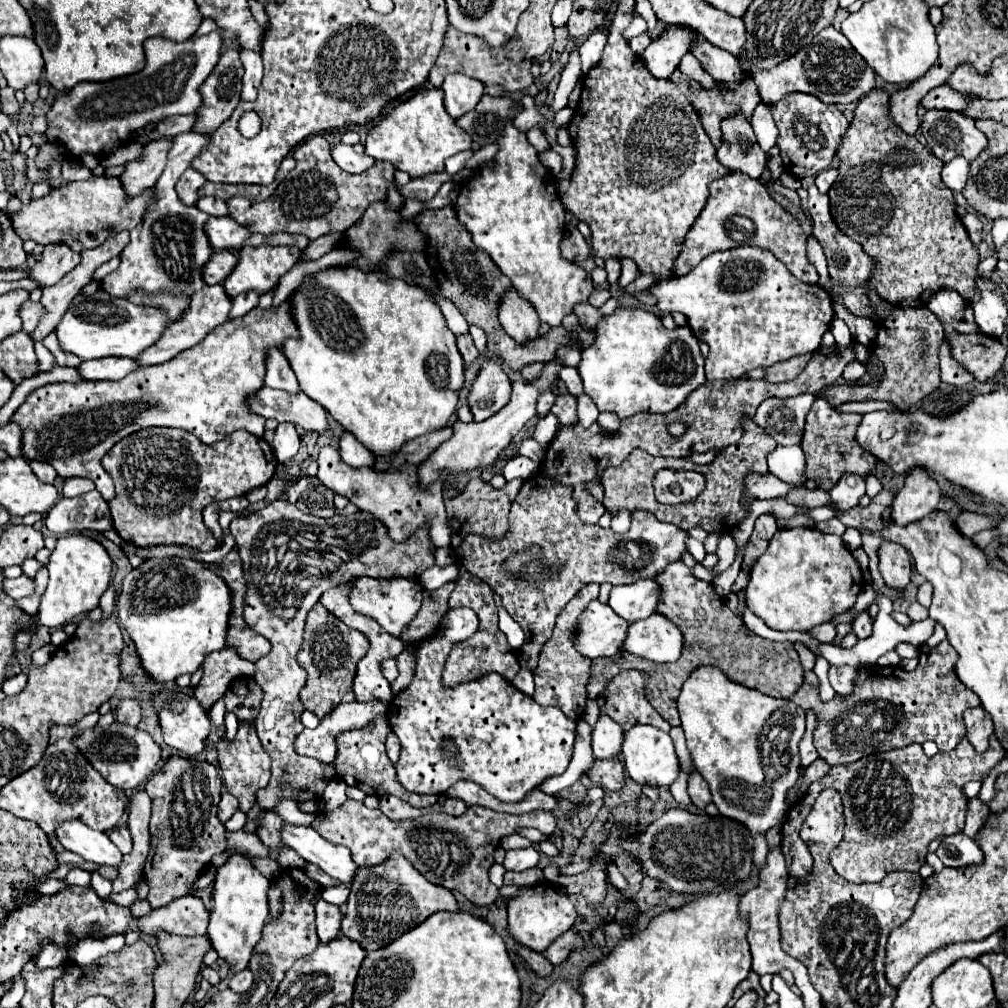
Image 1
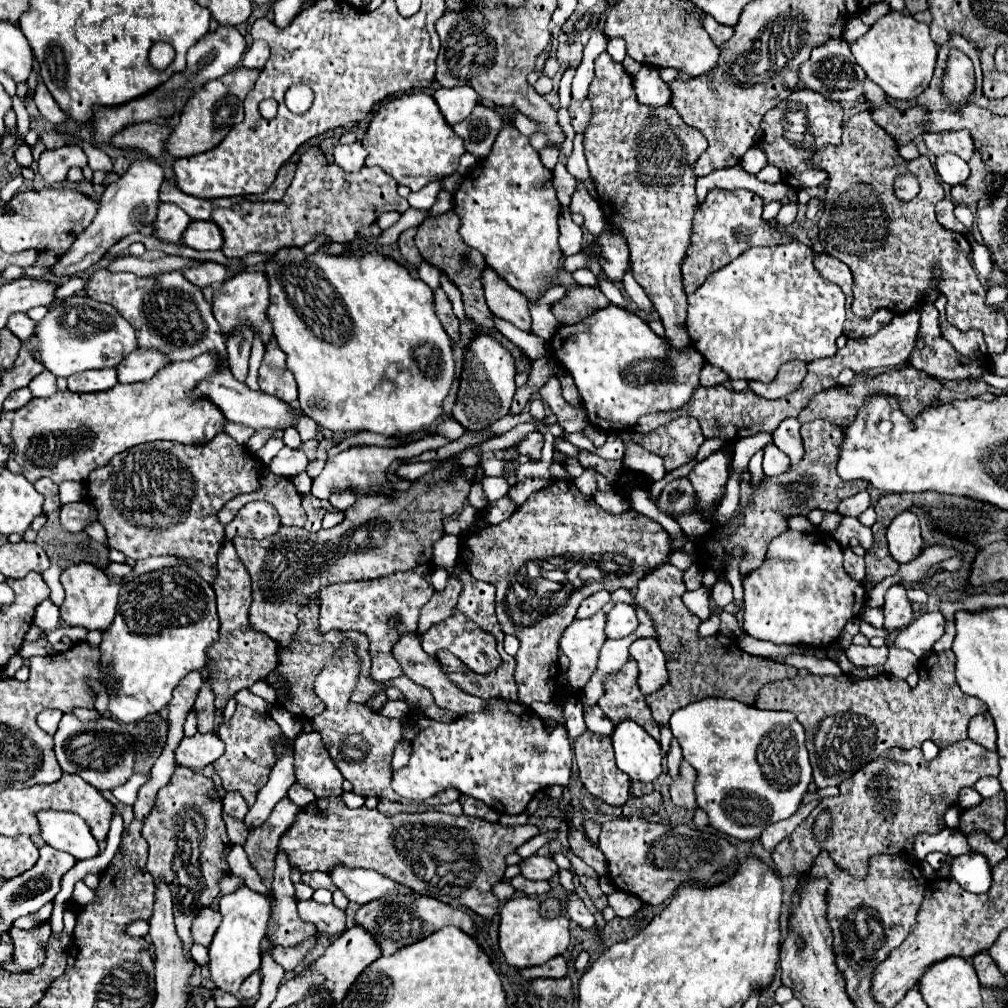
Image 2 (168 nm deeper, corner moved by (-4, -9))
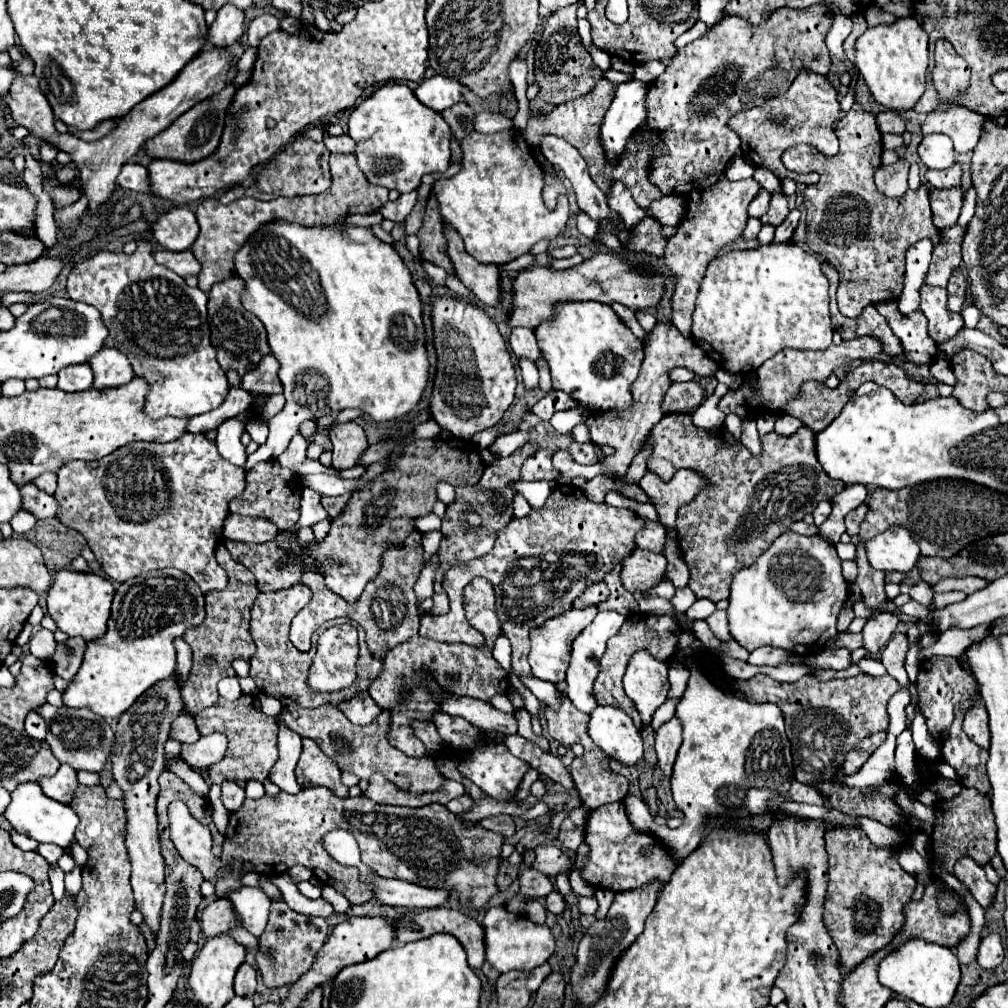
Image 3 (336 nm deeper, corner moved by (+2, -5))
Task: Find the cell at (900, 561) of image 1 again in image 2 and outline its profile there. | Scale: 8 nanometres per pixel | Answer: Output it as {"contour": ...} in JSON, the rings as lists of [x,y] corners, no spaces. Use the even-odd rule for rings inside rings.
{"contour":[[[894,584],[886,592],[886,602],[884,602],[882,610],[884,610],[884,618],[886,618],[884,628],[888,628],[890,632],[908,626],[914,618],[914,614],[912,614],[914,610],[912,610],[912,604],[910,604],[906,592],[908,592],[908,588],[902,584]]]}

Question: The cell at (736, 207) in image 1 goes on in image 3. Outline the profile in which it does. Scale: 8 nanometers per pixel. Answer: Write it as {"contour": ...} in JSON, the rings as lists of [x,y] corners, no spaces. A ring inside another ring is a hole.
{"contour":[[[728,178],[704,180],[704,184],[700,184],[700,188],[692,196],[692,200],[688,200],[688,204],[686,204],[688,210],[686,210],[684,220],[678,226],[678,234],[674,238],[670,238],[668,246],[664,248],[666,266],[676,276],[676,290],[672,296],[672,308],[674,308],[672,324],[686,338],[692,338],[690,336],[692,312],[694,312],[696,294],[698,294],[700,282],[704,278],[706,266],[710,260],[714,260],[718,256],[720,248],[724,248],[726,244],[740,238],[740,234],[746,226],[746,220],[748,220],[748,204],[756,198],[758,190],[760,190],[760,184],[754,178],[746,178],[740,182],[730,182]]]}

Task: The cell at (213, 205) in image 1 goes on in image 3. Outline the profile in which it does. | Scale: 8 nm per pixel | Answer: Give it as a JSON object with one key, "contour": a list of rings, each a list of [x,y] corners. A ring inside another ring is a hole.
{"contour":[[[128,162],[128,164],[122,166],[122,172],[118,174],[118,186],[122,186],[124,190],[132,190],[132,192],[148,194],[148,196],[152,198],[152,194],[150,194],[150,182],[148,182],[148,170],[146,170],[144,166],[136,164],[136,162]]]}

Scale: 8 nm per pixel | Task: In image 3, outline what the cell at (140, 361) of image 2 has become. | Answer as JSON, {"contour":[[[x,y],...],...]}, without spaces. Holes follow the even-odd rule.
{"contour":[[[102,348],[98,354],[88,358],[88,364],[94,372],[92,388],[96,390],[118,388],[134,378],[128,358],[116,348]]]}

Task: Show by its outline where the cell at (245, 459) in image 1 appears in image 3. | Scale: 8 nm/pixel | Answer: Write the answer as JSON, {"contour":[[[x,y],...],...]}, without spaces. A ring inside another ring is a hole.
{"contour":[[[184,434],[166,444],[132,442],[132,446],[122,446],[108,458],[96,462],[64,464],[58,470],[58,488],[54,492],[58,502],[56,518],[88,540],[96,560],[102,564],[102,572],[110,580],[122,584],[132,576],[172,566],[188,574],[200,586],[202,594],[208,594],[220,592],[228,584],[228,576],[218,566],[214,552],[222,542],[228,504],[232,498],[240,496],[244,488],[244,470],[224,460],[218,454],[216,444],[206,440],[204,434]]]}

